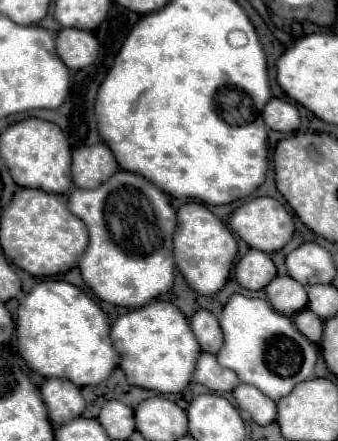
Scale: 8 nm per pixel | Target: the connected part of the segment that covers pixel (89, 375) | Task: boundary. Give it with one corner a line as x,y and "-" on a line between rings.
41,281
19,303
17,349
27,365
43,377
71,379
71,383
99,385
119,363
109,337
111,325
103,309
79,287
67,281

